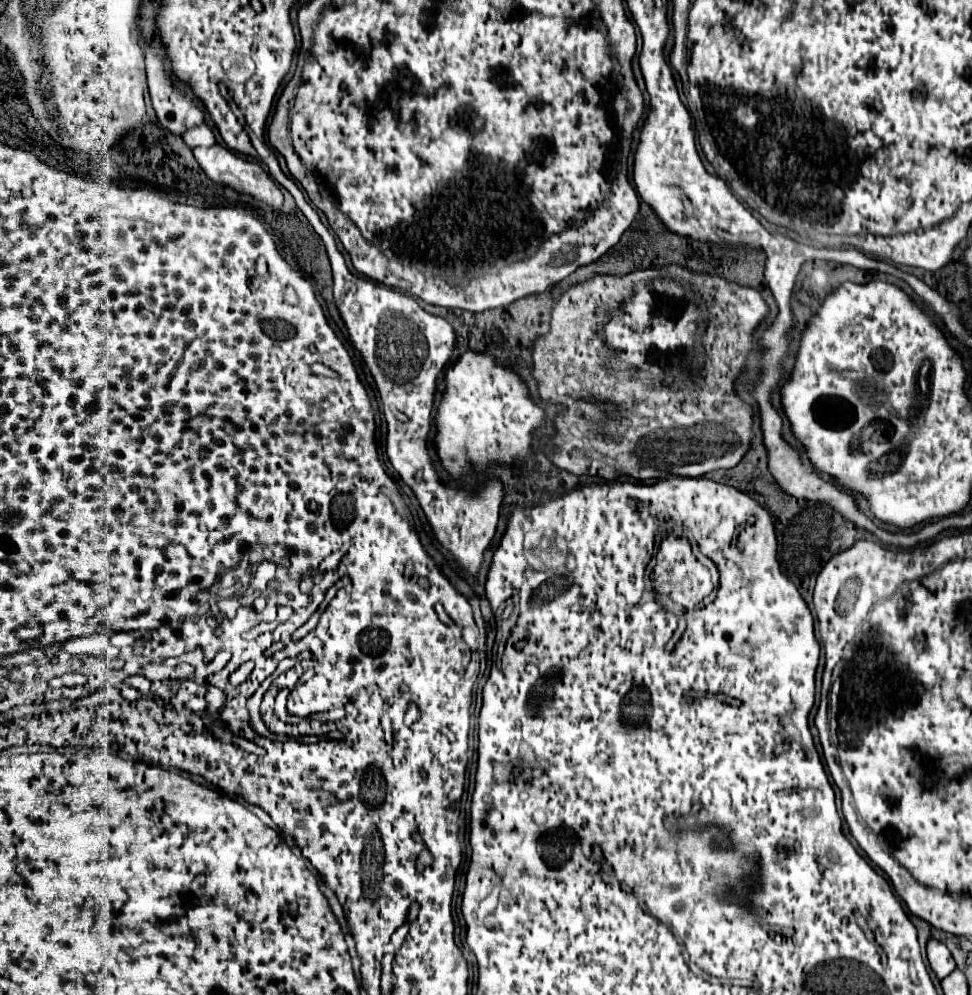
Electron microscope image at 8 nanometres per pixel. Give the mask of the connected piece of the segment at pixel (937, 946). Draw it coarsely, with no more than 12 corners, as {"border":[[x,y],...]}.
{"border":[[927,943],[927,959],[939,979],[955,969],[955,959],[945,943]]}

